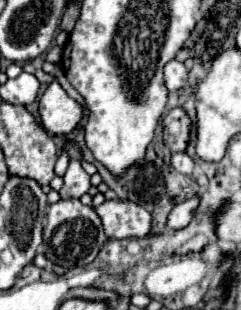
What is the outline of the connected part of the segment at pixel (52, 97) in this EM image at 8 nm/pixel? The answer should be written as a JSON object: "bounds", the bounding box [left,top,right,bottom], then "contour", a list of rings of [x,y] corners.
{"bounds":[38,80,82,136],"contour":[[[54,80],[46,88],[46,92],[42,94],[42,100],[40,100],[40,106],[38,106],[38,114],[40,114],[42,128],[48,134],[60,136],[60,134],[68,134],[70,130],[76,128],[76,124],[82,118],[82,108]]]}

